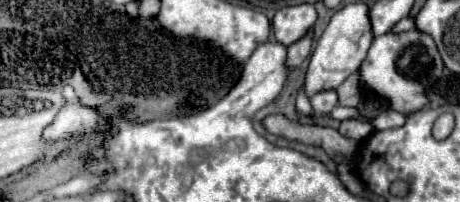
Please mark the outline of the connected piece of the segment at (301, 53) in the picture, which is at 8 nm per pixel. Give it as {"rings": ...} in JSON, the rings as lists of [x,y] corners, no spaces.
{"rings":[[[309,32],[305,38],[301,38],[299,42],[291,44],[291,46],[287,48],[287,60],[285,60],[287,70],[293,70],[293,68],[301,66],[301,62],[309,56],[309,50],[311,50],[311,38],[313,38],[313,32]]]}

